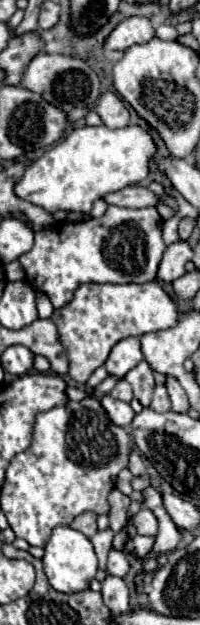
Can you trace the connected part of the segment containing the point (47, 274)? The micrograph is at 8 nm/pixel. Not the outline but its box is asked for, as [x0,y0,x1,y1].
[19,206,167,308]

